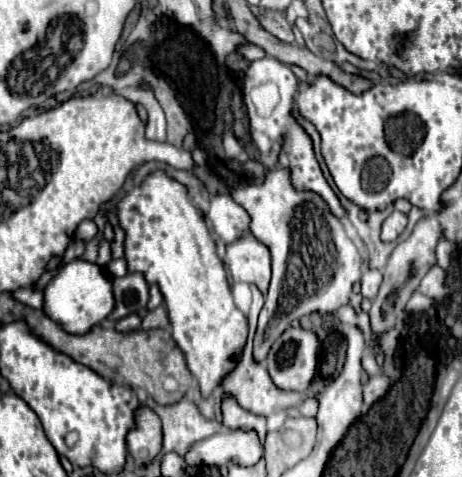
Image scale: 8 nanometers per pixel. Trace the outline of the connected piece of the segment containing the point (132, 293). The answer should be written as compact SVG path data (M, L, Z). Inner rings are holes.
M125 274L123 278L113 278L113 296L115 308L109 314L111 322L121 320L141 308L147 306L149 300L149 284L143 280L143 274Z

